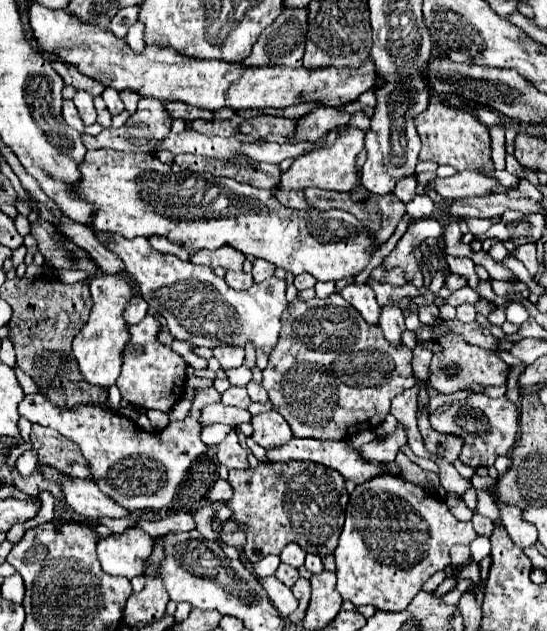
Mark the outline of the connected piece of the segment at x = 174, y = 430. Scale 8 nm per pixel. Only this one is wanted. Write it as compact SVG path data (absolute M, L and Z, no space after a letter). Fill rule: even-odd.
M214 385L200 389L186 419L170 423L164 431L152 433L142 431L130 419L104 411L100 407L78 405L74 409L62 409L42 395L26 395L20 405L20 413L30 423L54 427L58 433L80 445L82 455L88 459L90 469L94 473L94 483L100 487L100 491L106 493L110 499L118 501L122 507L136 511L162 509L176 497L178 487L186 477L190 465L206 449L206 445L200 441L202 425L194 421L194 413L198 413L202 405L218 401L220 393L214 389Z

